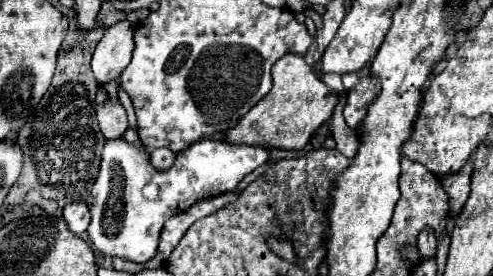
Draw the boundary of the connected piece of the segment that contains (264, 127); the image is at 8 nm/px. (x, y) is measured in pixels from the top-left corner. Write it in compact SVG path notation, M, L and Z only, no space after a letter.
M287 54L273 66L271 92L257 102L257 106L253 106L253 110L237 122L237 126L227 130L223 138L229 144L265 146L269 150L303 150L309 144L311 134L331 118L337 102L337 94L321 82L321 78L313 72L313 66L309 66L303 56Z

